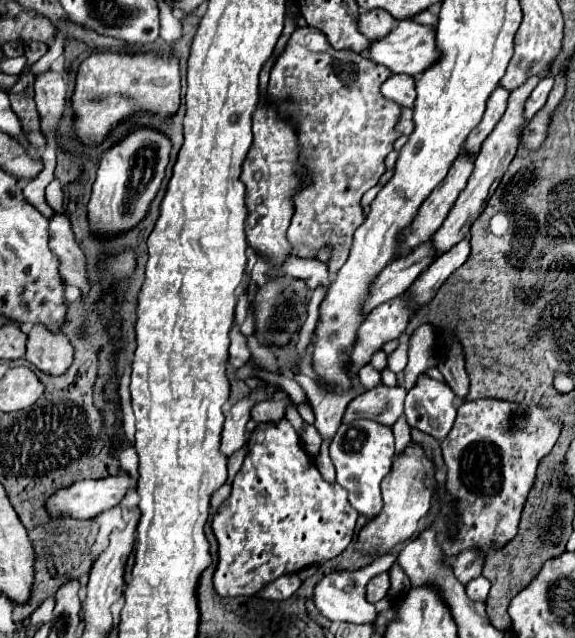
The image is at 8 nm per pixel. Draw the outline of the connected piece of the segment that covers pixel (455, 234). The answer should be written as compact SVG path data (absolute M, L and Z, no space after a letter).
M527 79L527 83L523 87L517 87L511 97L509 97L509 105L507 111L503 115L503 119L497 123L495 131L487 137L487 143L483 143L479 155L475 157L475 169L467 181L467 187L461 191L461 195L457 197L453 209L449 211L447 219L443 221L443 225L439 227L439 231L433 235L431 245L435 249L435 259L443 253L447 253L455 243L459 243L459 239L469 235L471 223L475 223L475 219L479 217L479 211L483 211L487 199L495 193L495 187L499 187L499 179L503 179L503 171L507 171L507 163L511 163L511 159L515 157L515 147L519 143L519 135L521 135L521 125L523 125L523 103L527 101L527 95L531 91L531 87L535 87L535 83L539 83L539 79Z

